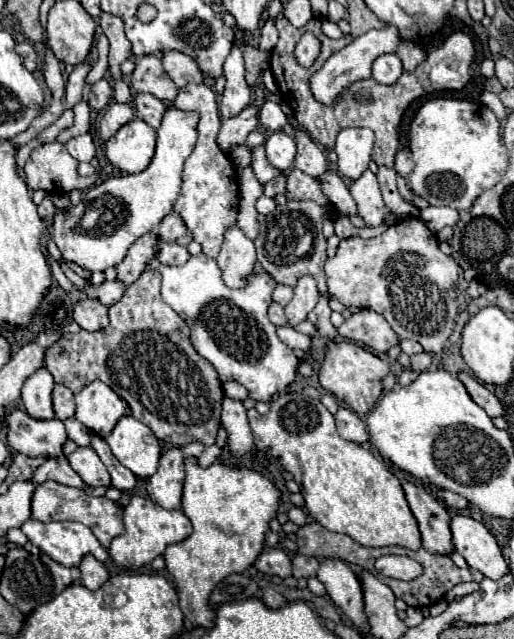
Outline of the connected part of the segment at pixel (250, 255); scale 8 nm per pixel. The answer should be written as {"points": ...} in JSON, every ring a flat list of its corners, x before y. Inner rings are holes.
{"points":[[235,225,227,229,221,253,217,257,217,265,223,271,223,281,227,287,243,287,245,277,253,273,255,265,255,247,253,241]]}

